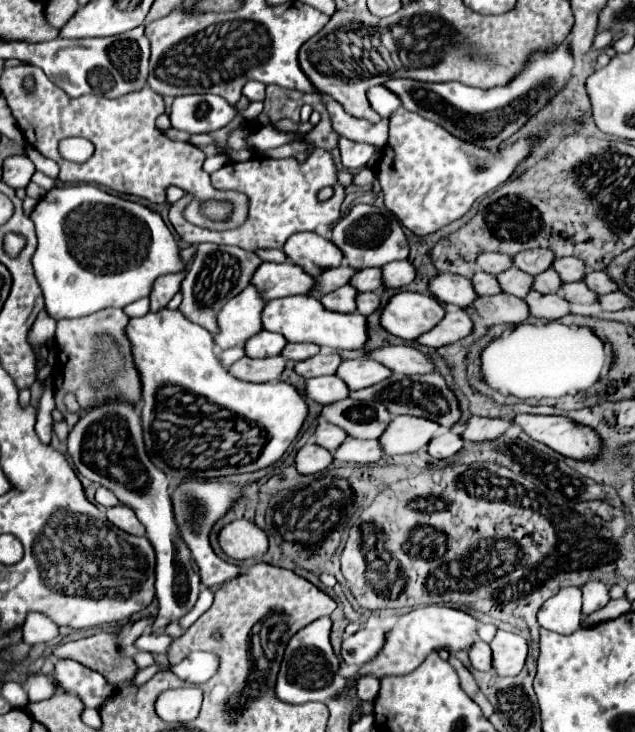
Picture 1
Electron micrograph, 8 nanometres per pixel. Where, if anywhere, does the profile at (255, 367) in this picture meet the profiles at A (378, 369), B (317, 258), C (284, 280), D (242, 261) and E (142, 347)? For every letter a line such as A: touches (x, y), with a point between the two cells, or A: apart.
A: apart
B: apart
C: apart
D: apart
E: touches (250, 381)

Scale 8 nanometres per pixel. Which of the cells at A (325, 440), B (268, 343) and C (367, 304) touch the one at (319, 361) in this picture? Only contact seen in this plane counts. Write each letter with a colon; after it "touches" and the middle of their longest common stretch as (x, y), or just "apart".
A: apart
B: apart
C: apart

